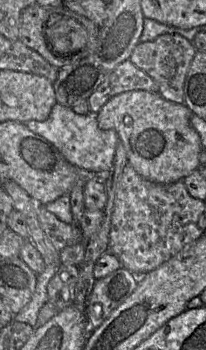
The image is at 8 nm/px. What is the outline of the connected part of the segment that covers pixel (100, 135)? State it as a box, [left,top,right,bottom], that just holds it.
[25,103,119,182]

